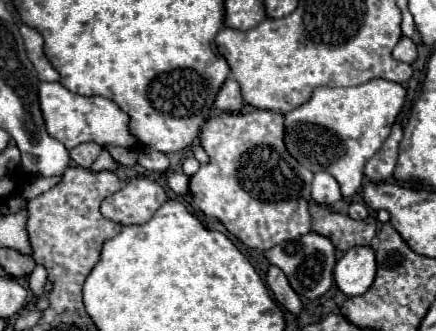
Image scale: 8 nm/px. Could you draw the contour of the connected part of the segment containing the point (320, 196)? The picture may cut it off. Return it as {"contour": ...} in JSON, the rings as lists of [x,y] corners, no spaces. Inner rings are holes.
{"contour":[[[326,171],[316,173],[314,183],[312,183],[312,199],[322,205],[332,205],[332,203],[340,201],[342,193],[338,187],[338,181]]]}

